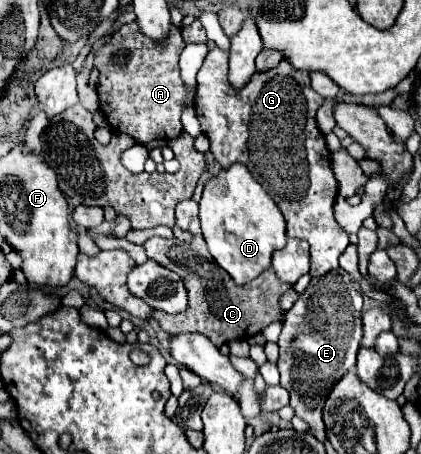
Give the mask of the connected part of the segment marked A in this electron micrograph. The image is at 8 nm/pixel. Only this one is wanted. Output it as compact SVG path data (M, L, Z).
M135 21L125 23L105 45L95 49L93 63L99 71L99 113L111 129L133 137L141 145L153 139L171 141L183 131L181 109L193 99L179 75L179 55L183 49L185 41L179 27L173 27L169 37L157 45L139 31Z

